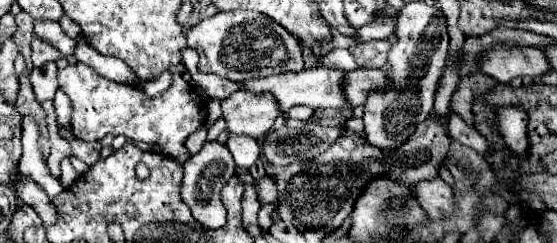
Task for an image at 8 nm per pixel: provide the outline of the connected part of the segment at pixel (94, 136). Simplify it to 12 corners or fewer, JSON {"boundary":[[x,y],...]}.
{"boundary":[[83,62],[59,70],[73,136],[123,134],[183,164],[207,118],[181,74],[147,98]]}

